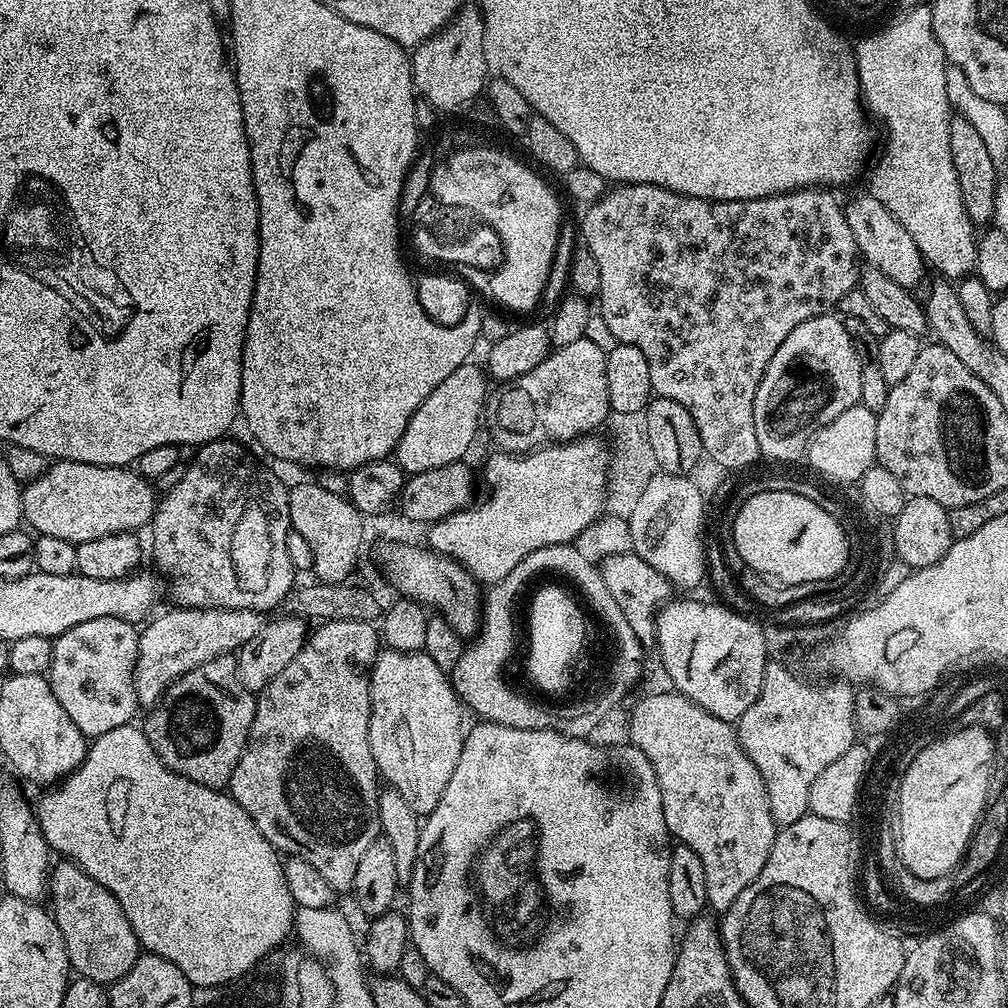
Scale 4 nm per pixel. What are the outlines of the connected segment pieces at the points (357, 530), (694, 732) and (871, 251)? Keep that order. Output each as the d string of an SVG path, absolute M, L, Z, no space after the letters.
M317 482L292 484L288 490L292 531L302 534L310 546L312 572L321 584L342 584L356 568L352 554L342 554L342 548L356 548L364 540L365 517L348 499L347 495L330 493Z
M668 690L665 697L657 697L653 700L648 700L647 703L643 703L643 707L640 707L639 711L636 712L636 717L627 721L626 732L627 735L628 732L632 735L631 743L635 748L642 754L646 754L646 758L652 764L656 781L662 790L662 810L666 814L666 826L669 833L679 843L690 846L690 850L694 850L694 854L698 854L698 858L702 858L702 866L706 870L708 908L711 911L716 911L717 914L727 912L734 902L734 898L738 898L738 894L742 894L742 890L746 890L746 886L750 886L750 882L754 882L758 878L758 874L762 874L762 866L766 866L766 858L770 858L770 850L774 846L774 838L778 831L778 825L775 818L772 817L772 811L770 810L770 802L768 801L762 774L754 766L754 762L750 762L750 758L742 750L740 741L736 739L735 727L729 721L722 718L714 718L714 714L702 710L697 704L690 702L675 690Z
M861 194L848 204L846 202L843 209L861 259L868 260L866 262L871 267L880 270L882 274L886 274L903 288L915 289L914 286L918 285L924 276L926 263L914 238L903 229L902 224L882 206L882 202L867 194Z

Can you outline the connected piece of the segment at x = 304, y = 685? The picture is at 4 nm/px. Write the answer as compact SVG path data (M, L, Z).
M325 620L319 626L313 627L308 634L308 641L302 646L302 650L298 650L298 654L292 661L290 666L286 666L286 670L282 670L282 674L278 674L278 678L274 678L265 688L256 696L256 709L254 710L254 722L250 726L250 734L248 735L248 744L244 747L244 753L240 756L238 766L234 766L232 771L232 783L230 785L230 794L238 802L238 806L242 806L242 810L246 810L246 814L254 822L254 826L258 826L258 830L262 830L262 834L272 843L281 853L299 854L306 862L310 862L314 866L314 870L318 870L318 874L322 874L322 878L326 878L326 882L330 882L330 886L337 890L351 889L354 882L354 874L358 870L358 862L362 858L362 853L370 846L370 842L381 839L380 831L380 815L378 814L378 798L380 797L381 785L376 785L378 781L378 773L376 763L374 762L374 754L370 750L370 690L368 689L368 674L372 664L376 661L378 653L381 651L382 641L375 623L367 620Z

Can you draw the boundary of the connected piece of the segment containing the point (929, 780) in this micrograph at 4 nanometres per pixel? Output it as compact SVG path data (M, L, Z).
M978 727L961 728L953 731L954 732L950 733L949 736L944 736L942 738L940 736L939 738L934 739L932 743L922 749L899 777L900 789L898 791L898 814L900 810L900 824L898 820L898 835L895 837L896 855L905 873L922 879L947 876L957 867L957 865L959 865L960 861L964 858L965 852L968 850L968 843L972 841L972 832L975 830L978 821L980 821L980 816L984 813L984 809L990 799L990 791L988 792L988 787L992 784L994 765L998 759L998 744L997 741L992 741L992 738L994 738L993 733L984 728Z

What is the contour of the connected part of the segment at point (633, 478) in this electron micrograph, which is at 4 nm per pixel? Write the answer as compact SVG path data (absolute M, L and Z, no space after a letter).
M611 411L606 421L606 428L609 428L612 436L612 440L610 439L612 449L609 457L605 513L627 519L632 515L650 479L660 471L658 458L651 449L645 411L635 411L631 414L618 414Z

